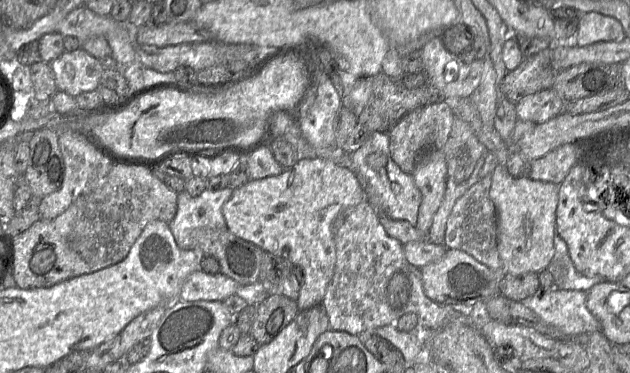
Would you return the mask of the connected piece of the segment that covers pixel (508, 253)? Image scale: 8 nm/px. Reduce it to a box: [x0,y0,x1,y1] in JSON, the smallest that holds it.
[490,165,558,276]

